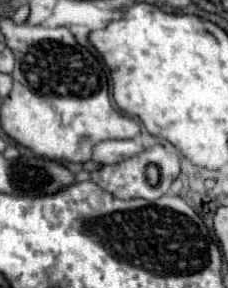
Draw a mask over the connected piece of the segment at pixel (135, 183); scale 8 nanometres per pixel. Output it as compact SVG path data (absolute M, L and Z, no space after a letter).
M155 144L151 148L145 148L141 154L135 154L119 164L99 166L97 170L91 172L91 182L95 182L101 190L121 200L131 200L131 198L157 200L169 192L169 186L177 176L179 176L179 156L169 152L165 146Z

